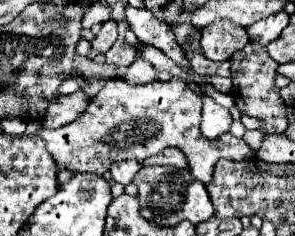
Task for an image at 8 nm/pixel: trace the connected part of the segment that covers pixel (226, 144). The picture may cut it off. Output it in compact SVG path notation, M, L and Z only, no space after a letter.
M182 78L157 80L144 86L108 80L98 96L88 104L84 114L80 114L72 124L64 124L56 130L40 128L36 130L36 136L46 142L46 150L52 154L58 168L66 168L70 172L94 172L98 176L108 172L110 164L116 160L146 160L168 146L176 146L186 154L190 172L206 184L220 158L246 160L252 158L252 152L244 140L234 138L232 134L224 134L218 142L202 138L200 112L200 96L192 92L188 82Z

